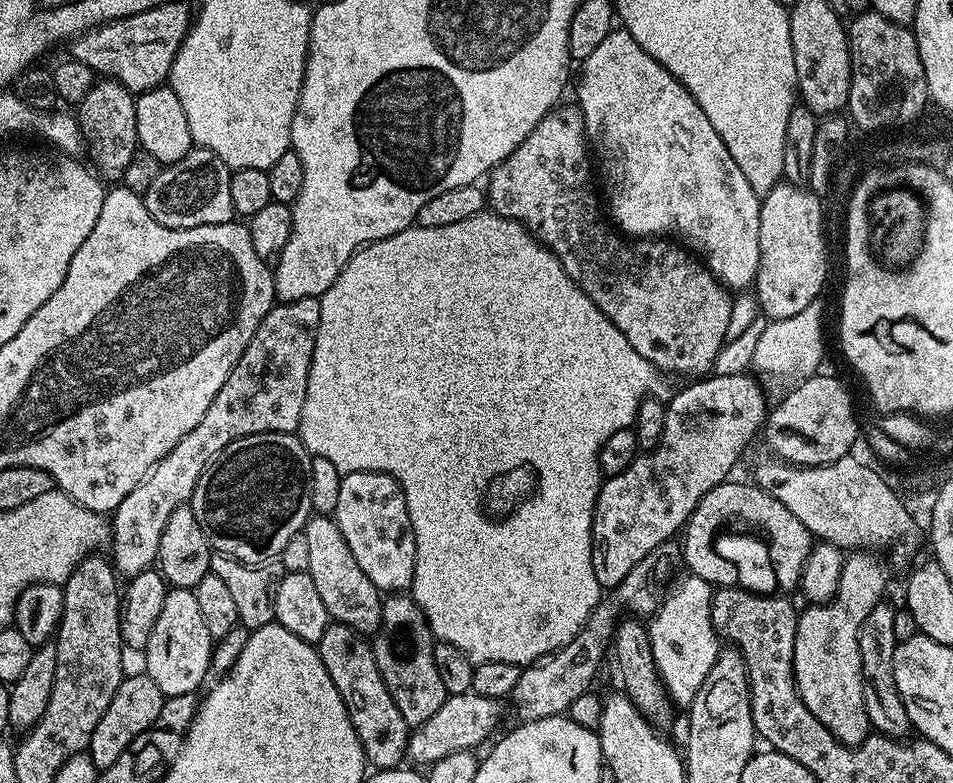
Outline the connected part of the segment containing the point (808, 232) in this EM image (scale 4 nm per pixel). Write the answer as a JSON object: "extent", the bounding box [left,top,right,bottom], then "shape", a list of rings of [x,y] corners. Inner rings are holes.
{"extent":[754,182,828,321],"shape":[[[781,182],[763,193],[758,218],[758,270],[754,281],[754,293],[760,303],[759,311],[769,321],[791,318],[805,310],[810,302],[821,299],[820,291],[828,280],[828,244],[824,241],[824,208],[821,197],[799,184]]]}

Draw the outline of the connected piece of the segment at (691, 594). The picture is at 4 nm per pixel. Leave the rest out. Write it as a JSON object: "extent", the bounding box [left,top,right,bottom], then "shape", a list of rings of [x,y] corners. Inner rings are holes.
{"extent":[646,574,722,706],"shape":[[[691,574],[685,577],[680,585],[677,583],[664,597],[659,610],[646,624],[654,666],[676,706],[688,706],[691,703],[722,649],[722,641],[712,625],[713,585]]]}

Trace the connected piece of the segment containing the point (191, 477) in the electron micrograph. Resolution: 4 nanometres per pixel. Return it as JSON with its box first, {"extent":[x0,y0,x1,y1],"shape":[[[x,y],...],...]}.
{"extent":[110,298,320,577],"shape":[[[317,298],[286,300],[272,307],[270,314],[262,318],[258,330],[254,330],[250,346],[242,350],[242,358],[238,358],[234,370],[230,370],[230,378],[222,382],[222,390],[218,390],[214,402],[210,402],[210,410],[206,410],[202,422],[198,422],[198,426],[194,426],[194,430],[190,430],[190,434],[186,434],[186,438],[182,438],[182,442],[178,442],[178,446],[174,446],[170,454],[166,454],[166,458],[152,467],[141,484],[134,486],[134,490],[130,490],[126,498],[122,498],[122,502],[110,516],[110,559],[121,577],[137,576],[139,572],[149,571],[157,563],[158,542],[162,538],[162,530],[166,530],[166,518],[170,518],[176,508],[183,508],[191,501],[196,479],[222,449],[230,446],[230,442],[246,438],[250,434],[295,433],[299,429],[319,317],[320,302]]]}

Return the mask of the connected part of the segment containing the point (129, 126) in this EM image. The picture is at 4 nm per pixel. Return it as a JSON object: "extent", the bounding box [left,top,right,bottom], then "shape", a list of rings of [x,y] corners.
{"extent":[78,78,138,181],"shape":[[[107,78],[93,79],[90,90],[86,90],[86,94],[80,99],[78,105],[78,119],[80,122],[80,131],[84,133],[85,141],[90,145],[90,152],[92,148],[91,167],[95,169],[105,181],[119,181],[121,177],[123,177],[126,166],[130,166],[130,158],[138,150],[138,145],[136,143],[136,139],[138,138],[138,126],[136,125],[136,96],[130,90],[126,90],[126,86],[122,86],[122,82],[118,82],[117,80],[110,80]]]}

